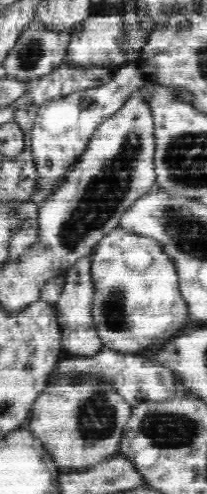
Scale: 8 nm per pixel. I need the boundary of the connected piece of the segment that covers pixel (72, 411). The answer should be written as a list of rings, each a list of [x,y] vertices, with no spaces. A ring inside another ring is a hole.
[[[91,379],[57,380],[40,393],[29,416],[29,429],[43,441],[63,473],[83,473],[117,454],[131,406],[113,388]]]

